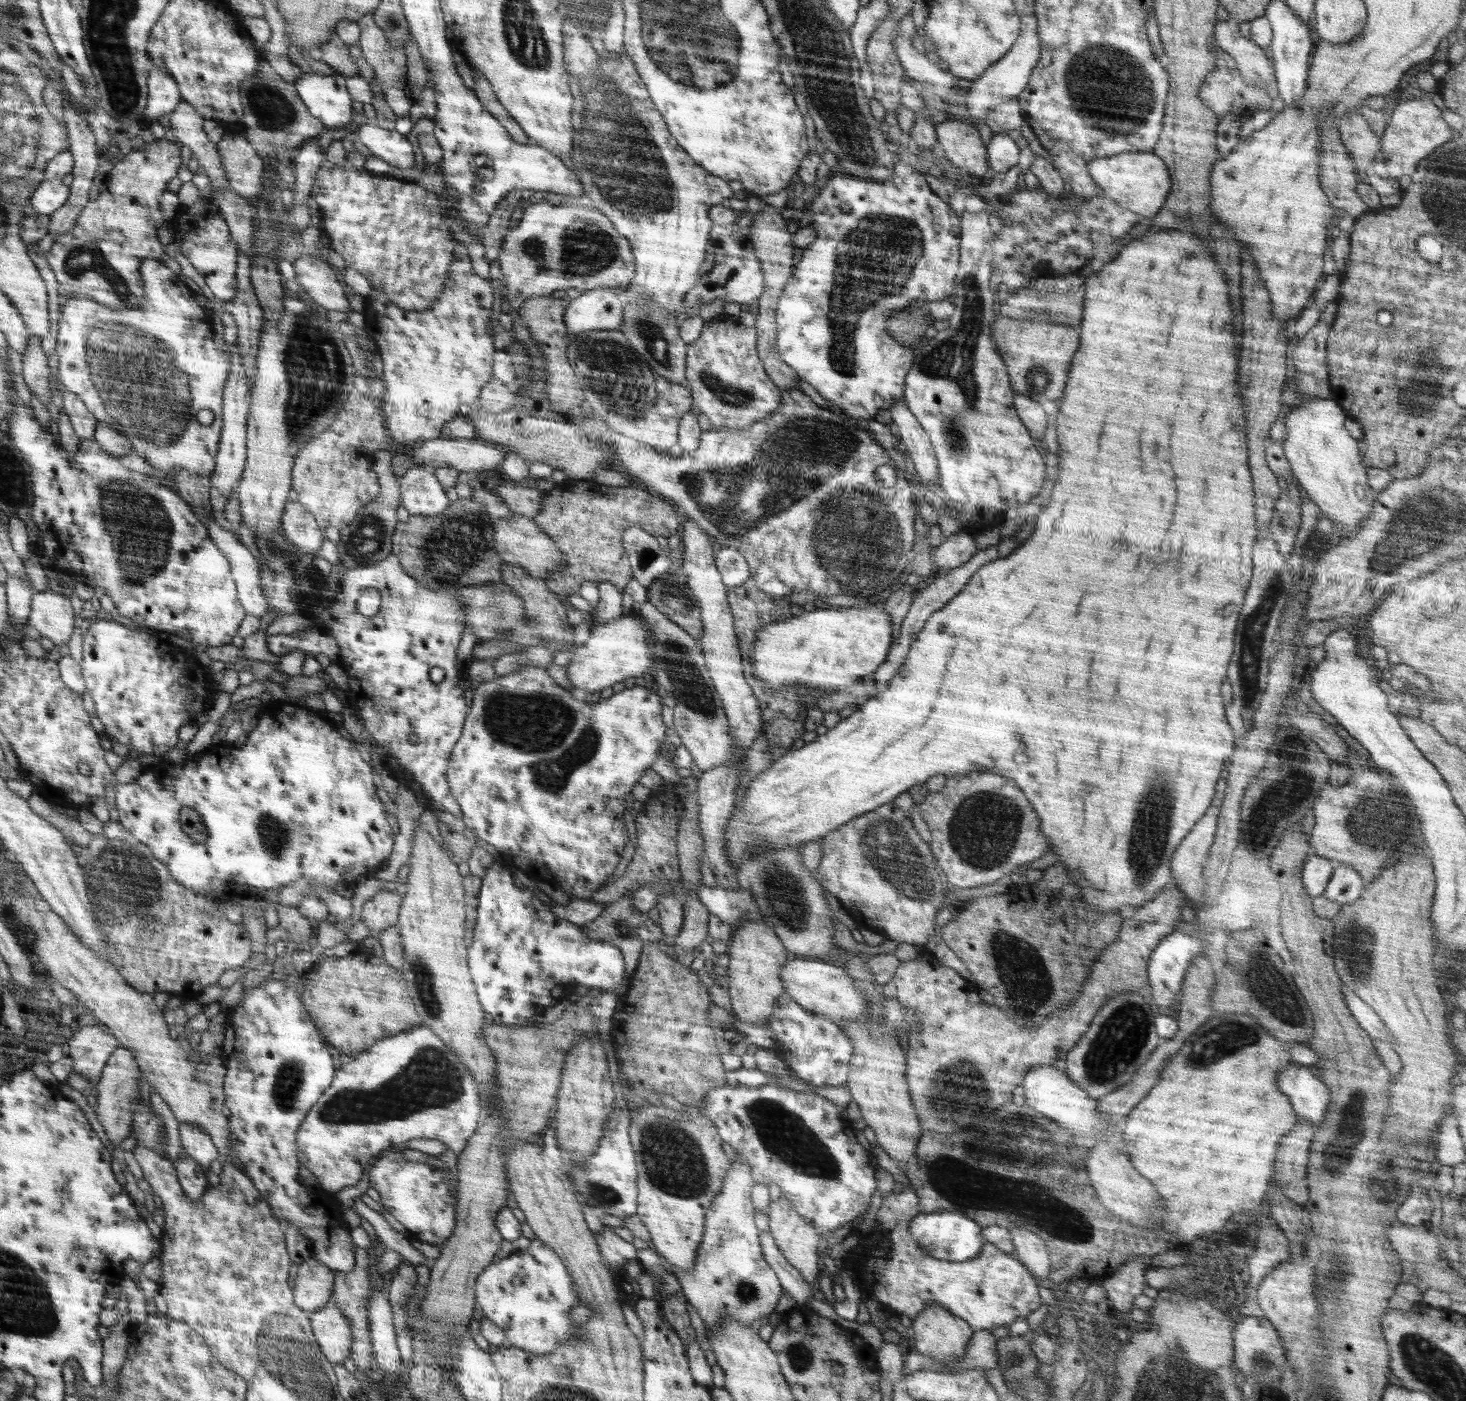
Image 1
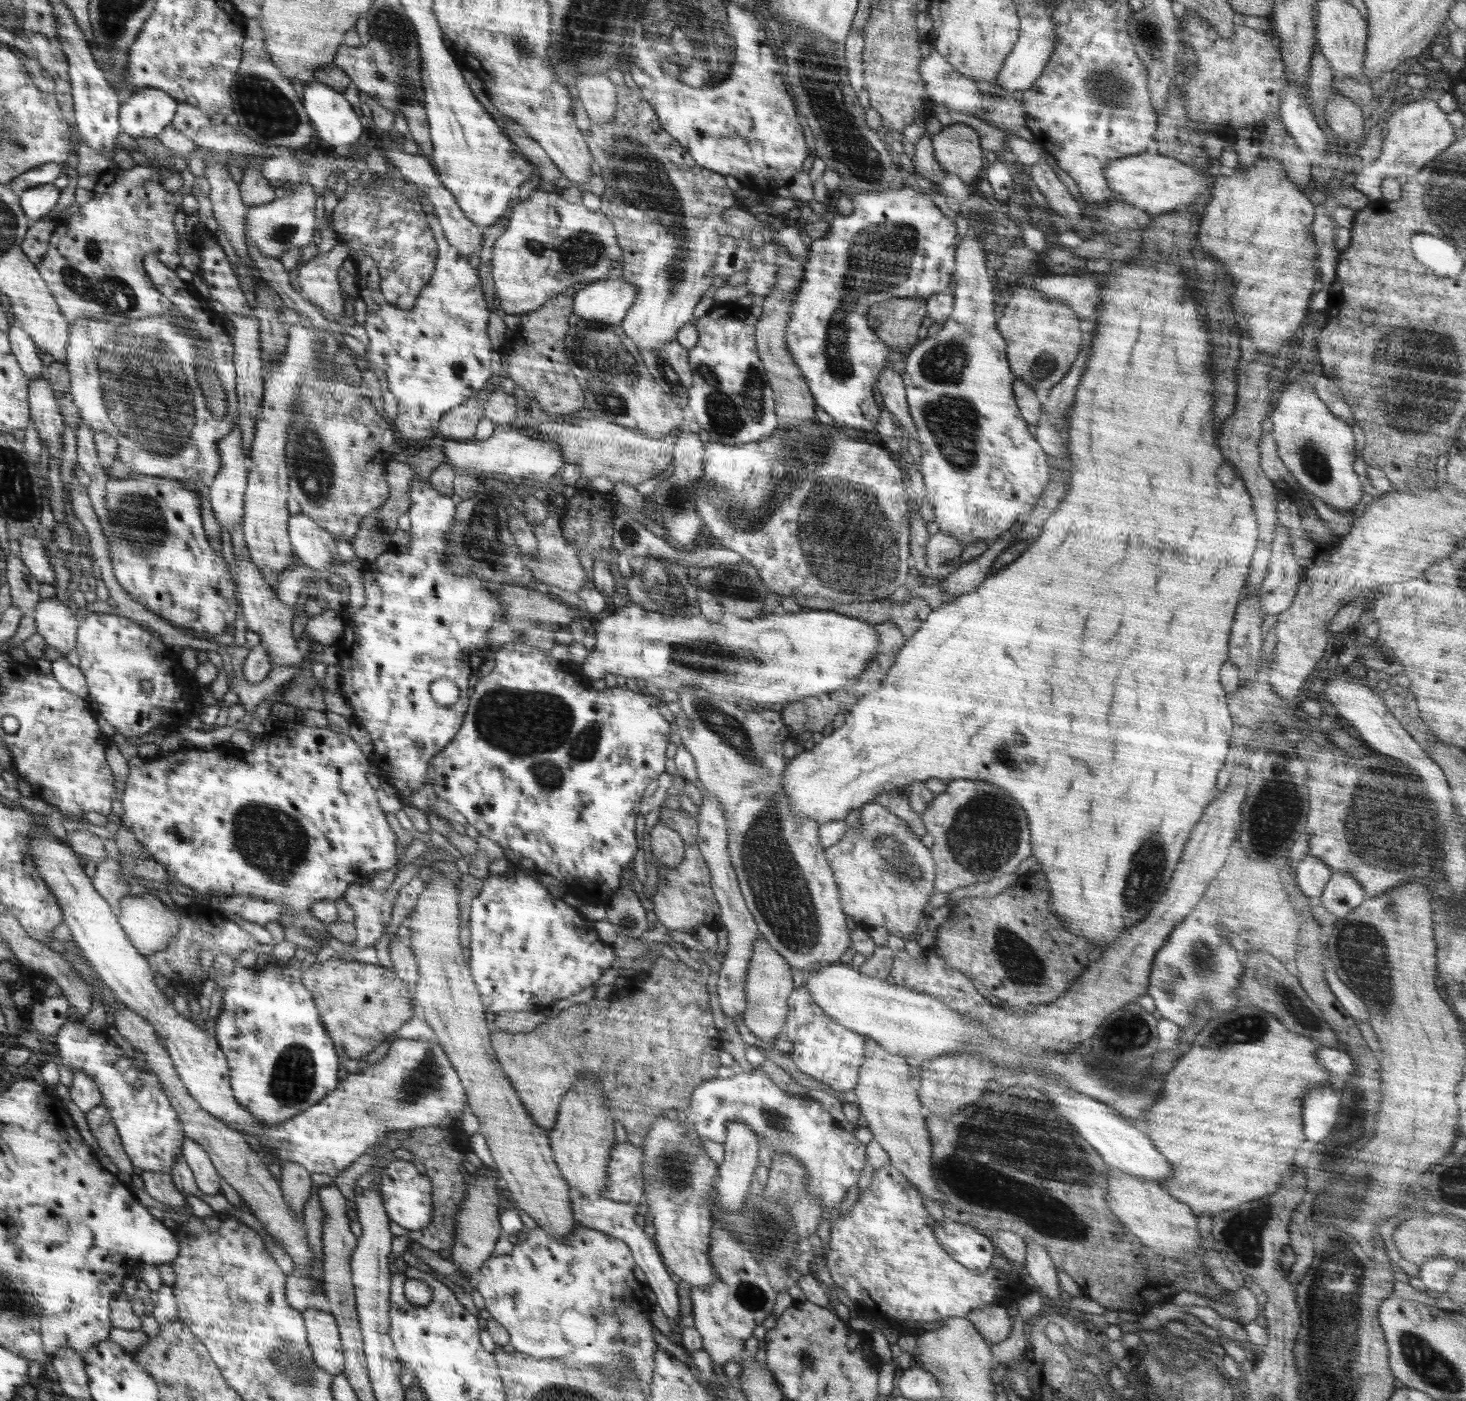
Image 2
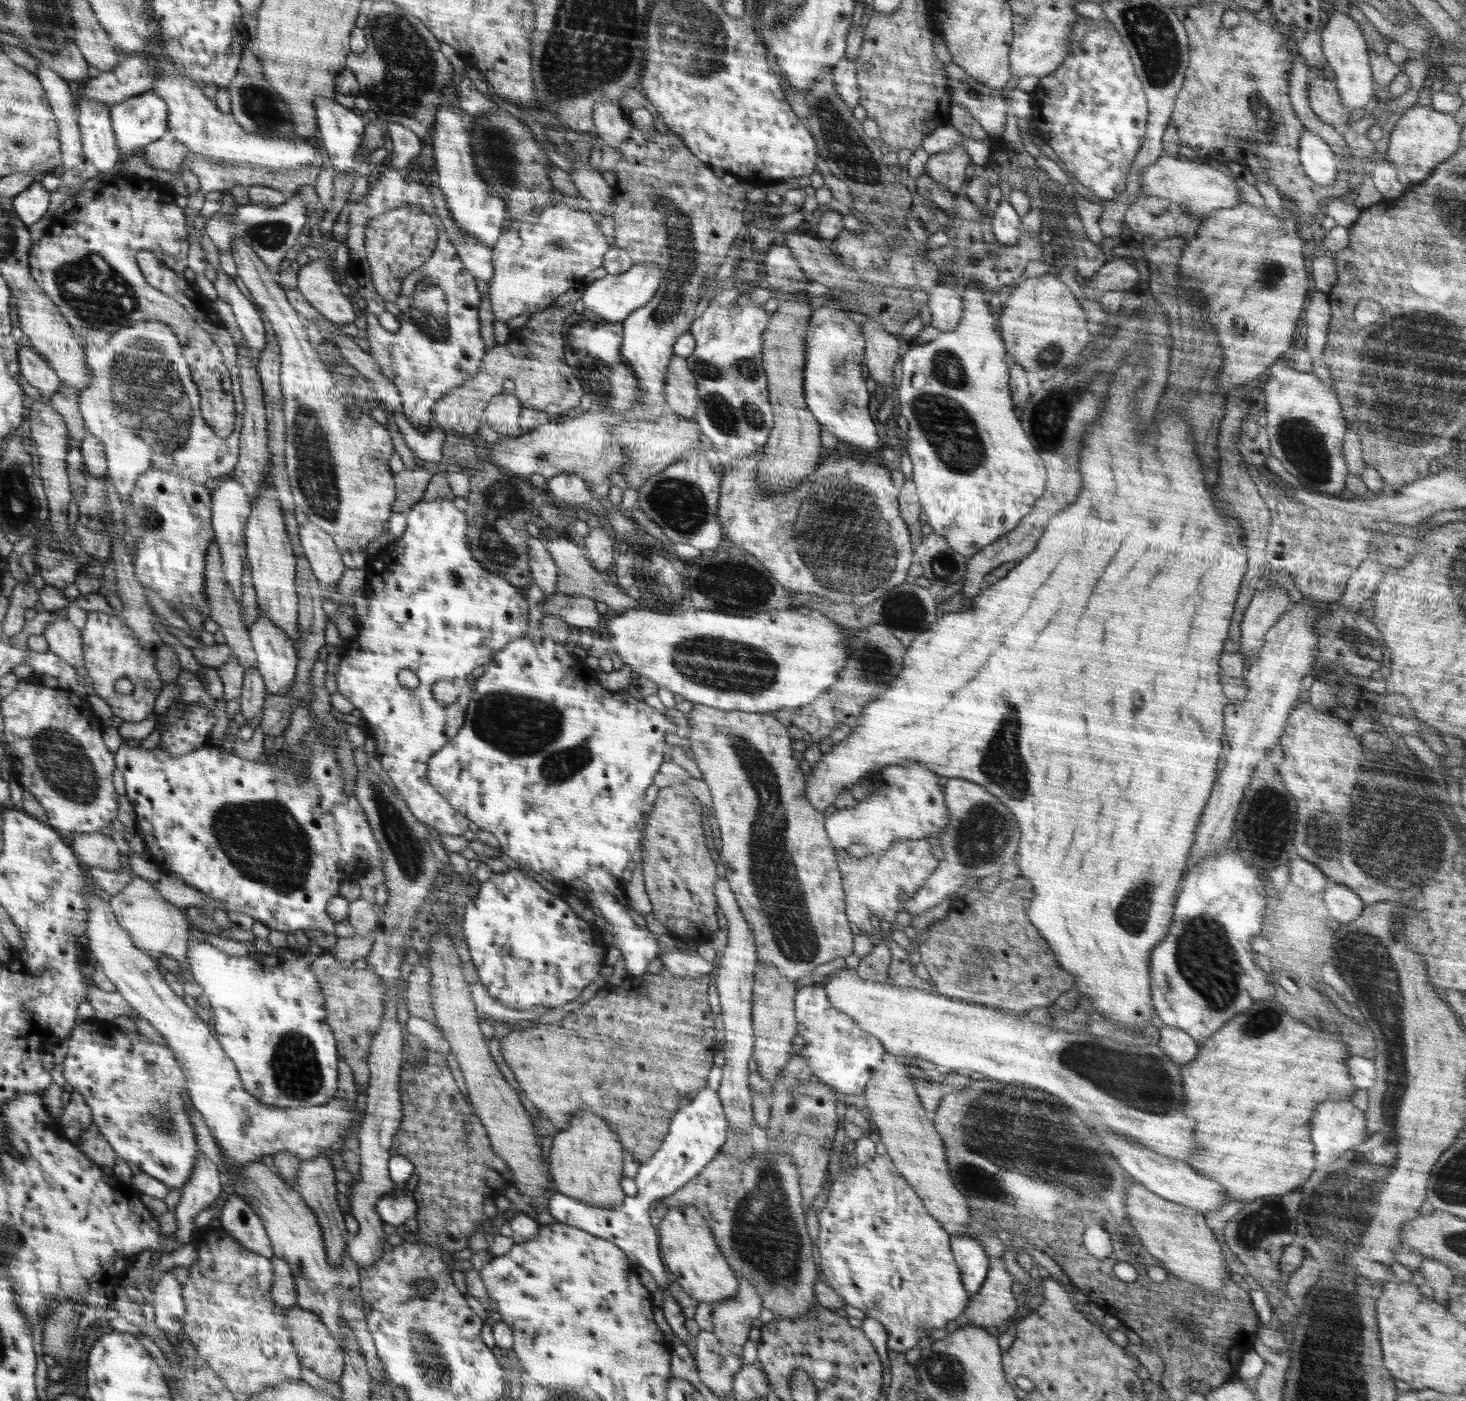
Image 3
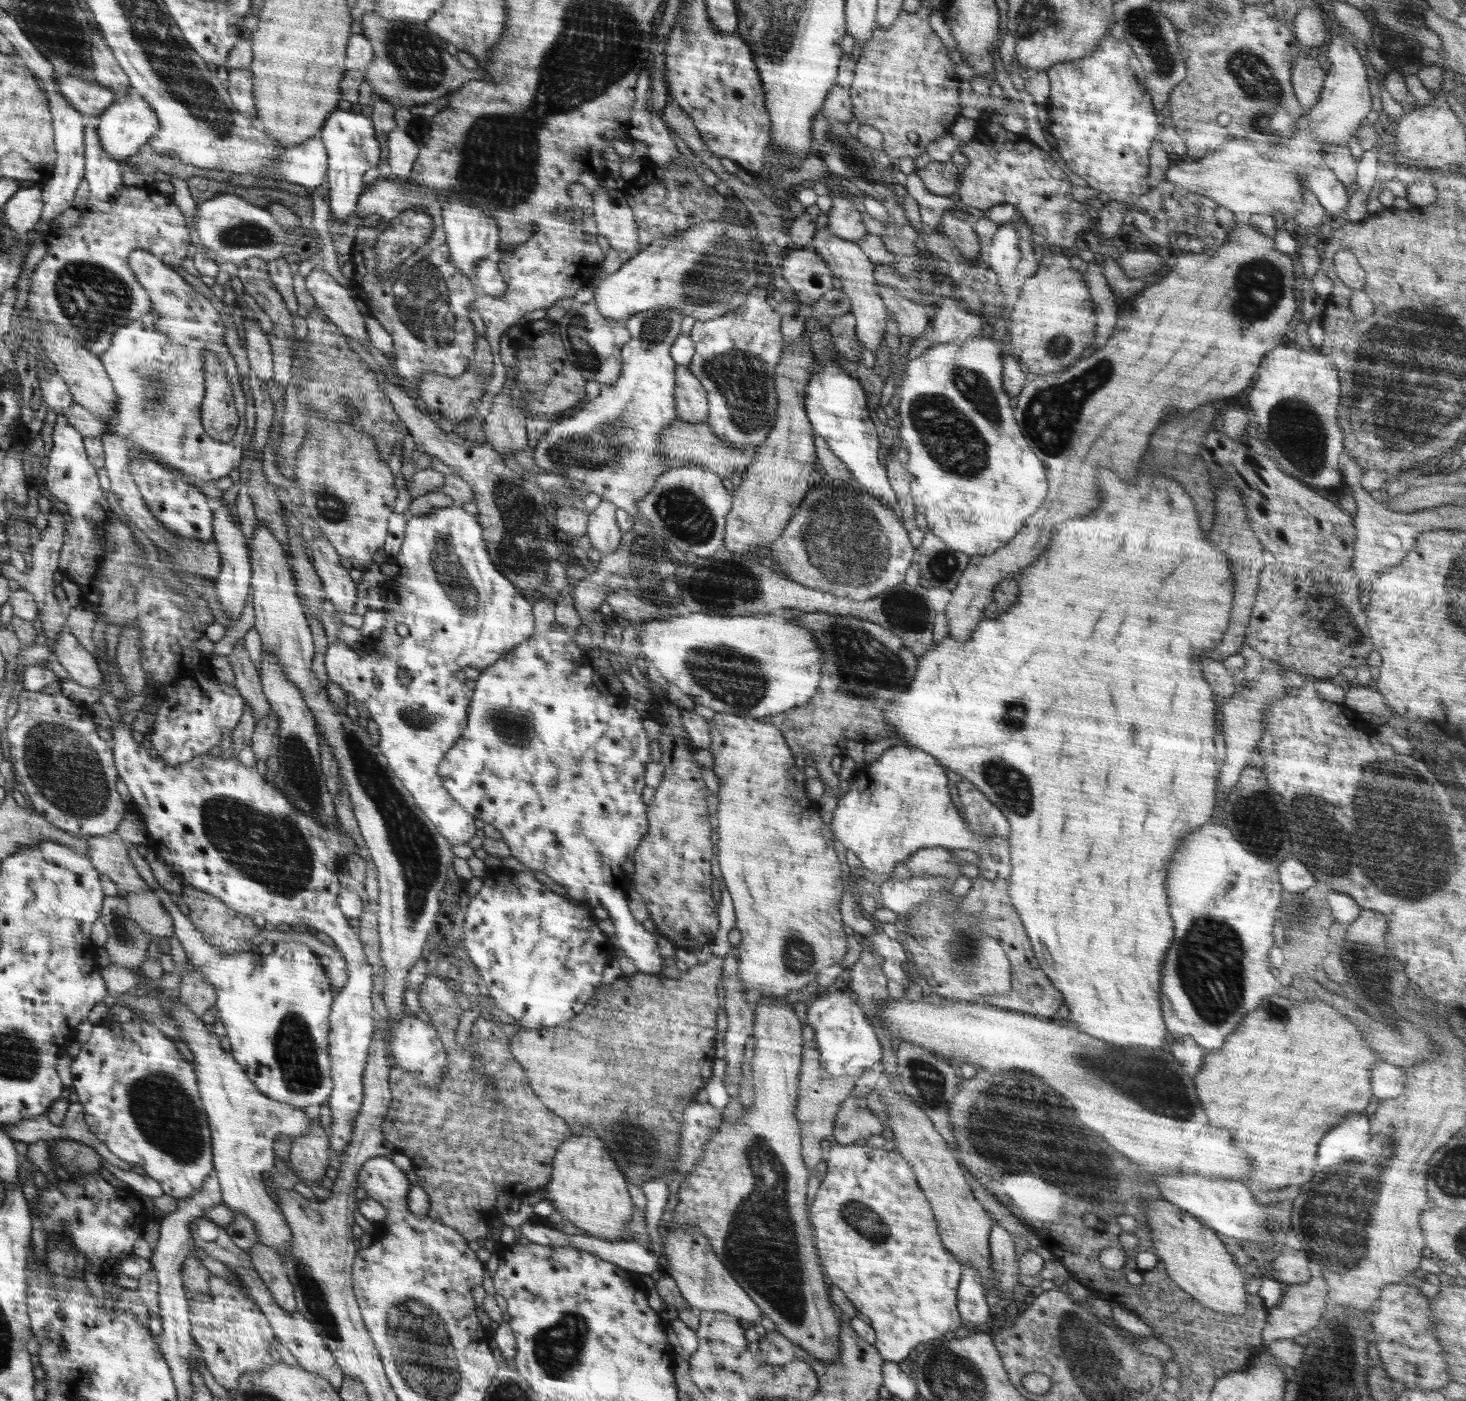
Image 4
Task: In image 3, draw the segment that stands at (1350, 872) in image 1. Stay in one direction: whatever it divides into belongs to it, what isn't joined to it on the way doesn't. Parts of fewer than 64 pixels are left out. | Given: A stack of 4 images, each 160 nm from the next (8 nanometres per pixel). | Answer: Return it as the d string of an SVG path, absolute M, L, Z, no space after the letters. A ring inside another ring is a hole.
M1330 880L1327 881L1326 887L1321 894L1329 916L1339 923L1347 923L1358 918L1366 906L1351 888Z

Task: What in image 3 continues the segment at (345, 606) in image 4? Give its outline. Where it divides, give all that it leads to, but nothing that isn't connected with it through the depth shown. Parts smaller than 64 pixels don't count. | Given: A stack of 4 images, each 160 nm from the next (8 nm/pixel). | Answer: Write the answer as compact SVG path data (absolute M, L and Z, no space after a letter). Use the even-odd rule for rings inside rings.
M310 521L299 526L298 536L304 556L313 570L312 574L321 582L323 596L327 592L336 592L338 581L347 567L340 558L342 552L333 538L322 527Z

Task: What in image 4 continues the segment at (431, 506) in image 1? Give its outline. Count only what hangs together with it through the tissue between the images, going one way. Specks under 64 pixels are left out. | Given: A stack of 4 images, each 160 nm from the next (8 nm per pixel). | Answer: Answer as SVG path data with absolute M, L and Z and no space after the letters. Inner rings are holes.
M456 504L449 507L442 507L434 509L429 513L413 516L408 522L405 530L405 535L401 544L401 549L399 554L393 556L396 559L396 564L402 564L400 566L400 572L396 574L395 578L400 578L398 580L399 592L404 596L408 596L408 600L412 600L408 606L392 606L385 608L385 622L384 632L376 638L371 638L371 644L363 652L356 652L355 649L350 647L344 642L336 642L336 644L329 645L326 651L325 657L325 668L329 680L334 680L338 686L344 690L344 692L349 696L349 698L354 699L356 702L362 701L368 711L370 712L374 722L378 724L378 730L380 731L379 748L383 751L383 755L387 758L388 765L391 766L392 771L395 776L398 777L403 784L407 787L408 792L415 799L415 803L419 805L420 810L426 813L427 817L432 821L432 824L436 825L436 830L452 844L464 844L470 841L473 836L475 836L476 822L475 816L468 813L466 809L458 803L447 791L446 788L442 786L440 775L438 775L438 766L442 762L442 758L448 750L450 750L460 735L462 731L467 726L467 716L468 716L468 706L470 706L470 700L472 700L472 690L464 684L464 682L458 682L454 678L454 672L462 671L462 668L466 666L477 669L482 672L492 666L492 664L498 663L504 655L510 654L515 650L516 646L527 642L532 637L532 632L534 632L534 616L532 616L532 606L530 602L518 594L518 590L512 582L510 582L503 574L500 574L492 562L490 562L490 556L488 556L488 551L486 550L486 545L484 539L482 538L482 526L474 520L474 516L470 516L466 510L462 510L461 506ZM398 624L404 624L408 627L410 634L406 638L402 638L396 632L396 626ZM399 670L404 670L412 676L412 681L408 684L402 684L398 680Z

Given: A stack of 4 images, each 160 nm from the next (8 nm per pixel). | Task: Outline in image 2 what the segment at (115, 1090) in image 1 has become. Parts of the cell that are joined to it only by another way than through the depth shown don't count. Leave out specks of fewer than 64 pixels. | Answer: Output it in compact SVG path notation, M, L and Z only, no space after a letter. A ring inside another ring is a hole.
M100 1103L96 1108L92 1108L86 1113L86 1122L90 1128L92 1136L97 1140L102 1151L112 1159L112 1162L122 1172L133 1172L134 1165L130 1164L130 1159L124 1148L116 1126L112 1122L112 1116L108 1114L108 1108L104 1108L104 1104Z

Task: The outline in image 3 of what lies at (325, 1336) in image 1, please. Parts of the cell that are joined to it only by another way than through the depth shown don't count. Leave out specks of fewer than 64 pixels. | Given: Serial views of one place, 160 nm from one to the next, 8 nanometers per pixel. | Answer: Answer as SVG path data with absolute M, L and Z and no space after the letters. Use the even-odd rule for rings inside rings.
M298 1306L284 1309L281 1307L285 1319L287 1320L294 1347L306 1368L310 1368L312 1372L326 1380L338 1383L344 1366L343 1352L337 1340L332 1336L332 1333L327 1330L323 1322L313 1312L304 1310Z

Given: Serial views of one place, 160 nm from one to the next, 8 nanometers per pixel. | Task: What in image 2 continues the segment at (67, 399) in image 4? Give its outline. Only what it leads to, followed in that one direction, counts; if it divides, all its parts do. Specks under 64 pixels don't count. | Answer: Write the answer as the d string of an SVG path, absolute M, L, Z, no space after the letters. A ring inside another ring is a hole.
M16 318L13 320L10 335L13 352L19 357L19 363L23 367L24 374L30 380L40 375L44 376L46 366L38 355L38 346Z

